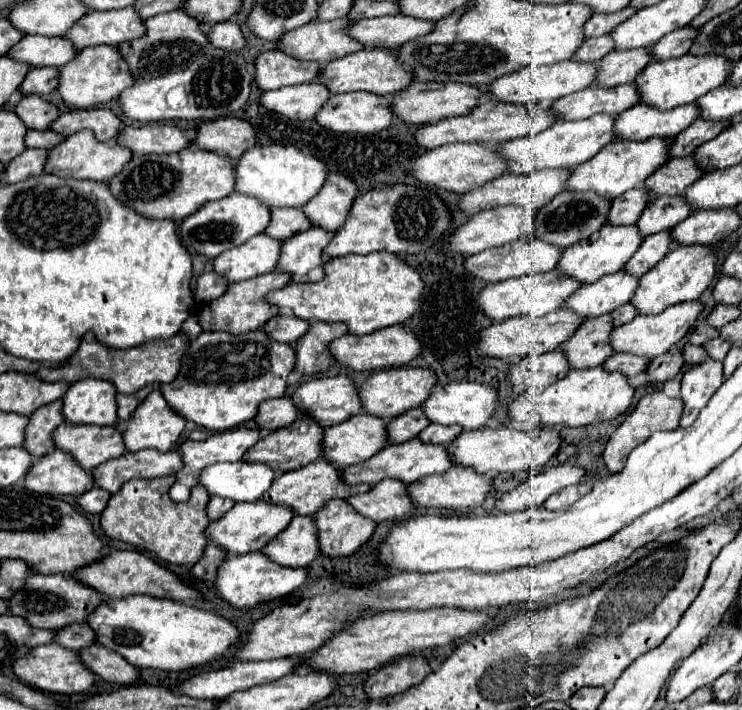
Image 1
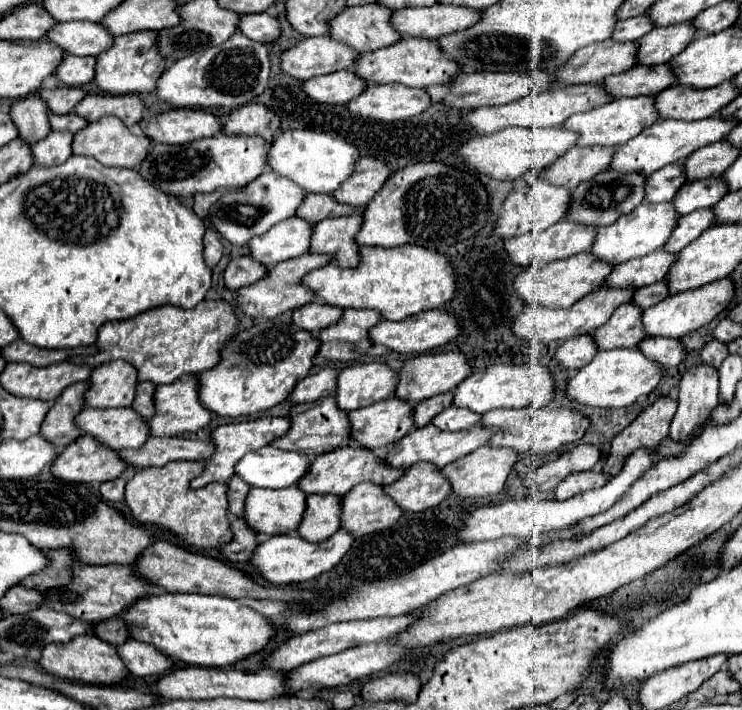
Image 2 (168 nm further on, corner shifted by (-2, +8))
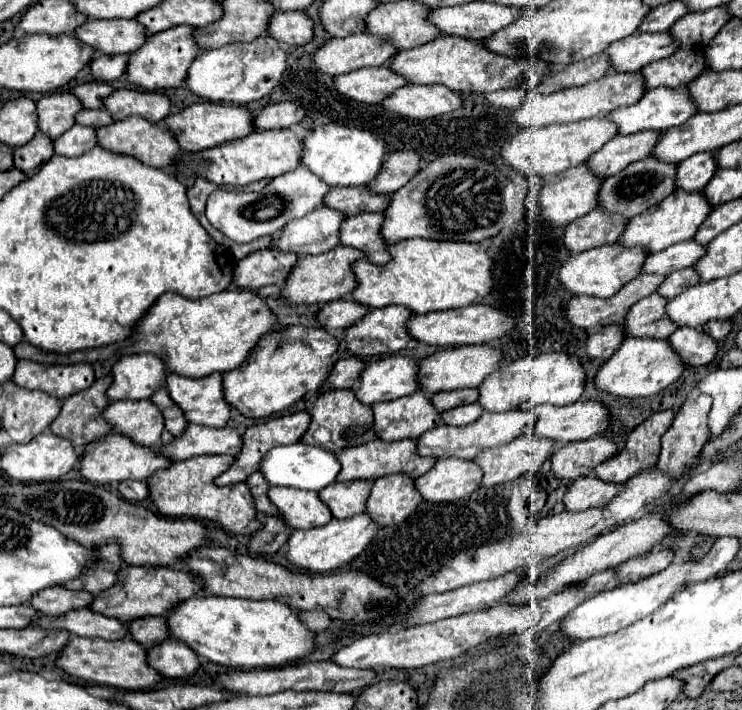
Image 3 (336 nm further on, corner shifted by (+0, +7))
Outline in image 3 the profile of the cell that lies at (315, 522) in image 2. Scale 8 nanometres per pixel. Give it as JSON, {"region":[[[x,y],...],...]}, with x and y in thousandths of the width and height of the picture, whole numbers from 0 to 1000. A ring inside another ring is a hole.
{"region":[[[492,676],[449,679],[430,693],[430,701],[443,715],[451,732],[468,732],[492,718],[492,699],[497,699],[497,682]]]}

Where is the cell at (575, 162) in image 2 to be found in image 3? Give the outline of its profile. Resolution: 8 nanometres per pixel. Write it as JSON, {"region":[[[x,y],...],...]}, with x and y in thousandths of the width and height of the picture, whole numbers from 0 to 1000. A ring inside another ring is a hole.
{"region":[[[861,186],[853,192],[829,192],[810,211],[794,220],[794,239],[805,248],[826,248],[842,237],[842,231],[867,225],[880,211],[888,186]]]}

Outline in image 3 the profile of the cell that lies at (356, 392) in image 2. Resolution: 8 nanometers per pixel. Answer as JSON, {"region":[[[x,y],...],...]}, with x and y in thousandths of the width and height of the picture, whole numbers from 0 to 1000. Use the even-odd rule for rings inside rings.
{"region":[[[522,501],[497,510],[484,530],[478,558],[497,572],[549,558],[565,546],[562,521],[565,513],[549,501]]]}

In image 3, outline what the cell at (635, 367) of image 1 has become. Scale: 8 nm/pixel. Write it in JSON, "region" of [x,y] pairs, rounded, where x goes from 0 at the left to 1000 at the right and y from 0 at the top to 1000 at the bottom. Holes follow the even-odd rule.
{"region":[[[915,462],[899,479],[904,490],[918,501],[923,515],[956,513],[966,496],[964,479],[937,462]]]}

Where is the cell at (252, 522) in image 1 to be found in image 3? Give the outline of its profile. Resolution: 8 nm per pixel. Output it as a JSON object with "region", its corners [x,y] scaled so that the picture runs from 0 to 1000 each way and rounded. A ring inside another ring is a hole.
{"region":[[[365,687],[363,704],[373,715],[376,730],[387,744],[425,744],[441,738],[449,727],[433,704],[427,704],[425,693],[400,690],[400,687]]]}

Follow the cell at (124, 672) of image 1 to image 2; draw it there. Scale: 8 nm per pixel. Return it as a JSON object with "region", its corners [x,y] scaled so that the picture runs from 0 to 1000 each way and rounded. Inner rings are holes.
{"region":[[[174,900],[171,906],[158,911],[163,928],[168,931],[174,948],[190,948],[185,954],[198,954],[198,951],[217,951],[228,942],[236,939],[233,928],[217,920],[209,908],[198,908],[193,903]]]}

